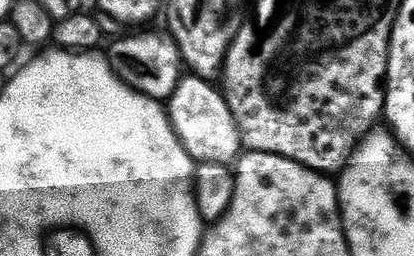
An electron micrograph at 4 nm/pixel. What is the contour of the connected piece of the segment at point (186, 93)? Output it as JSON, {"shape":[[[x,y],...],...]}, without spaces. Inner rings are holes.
{"shape":[[[194,74],[184,75],[169,101],[169,115],[179,141],[199,164],[234,165],[244,151],[243,136],[227,105],[226,95],[212,81]]]}

